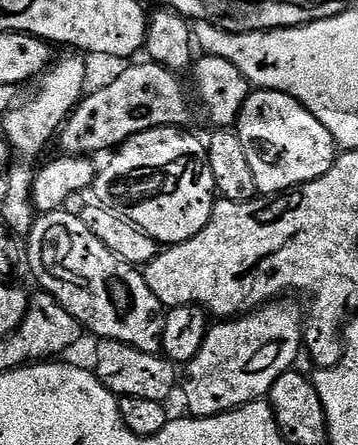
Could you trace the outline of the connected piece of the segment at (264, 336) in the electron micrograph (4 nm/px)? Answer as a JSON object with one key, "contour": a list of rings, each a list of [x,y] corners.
{"contour":[[[264,307],[257,308],[255,311],[241,316],[239,319],[224,319],[219,323],[213,324],[206,335],[206,343],[202,343],[202,351],[198,351],[198,355],[194,355],[194,359],[188,362],[186,372],[188,378],[183,378],[182,393],[184,389],[184,401],[188,404],[187,412],[194,417],[216,417],[220,413],[229,413],[232,409],[241,409],[244,405],[248,405],[251,401],[258,401],[267,398],[268,392],[274,387],[274,383],[283,373],[289,372],[293,368],[292,365],[299,355],[300,349],[302,353],[302,321],[295,317],[292,313],[267,313],[269,310]]]}

